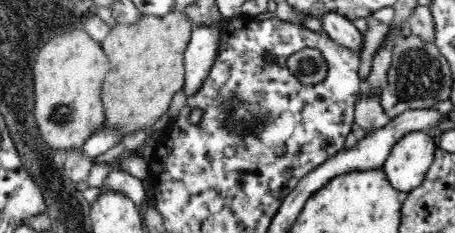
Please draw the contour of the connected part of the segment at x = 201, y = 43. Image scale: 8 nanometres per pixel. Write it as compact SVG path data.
M201 24L195 26L190 41L184 52L184 93L195 96L203 82L207 80L211 66L219 54L221 33L216 24Z

